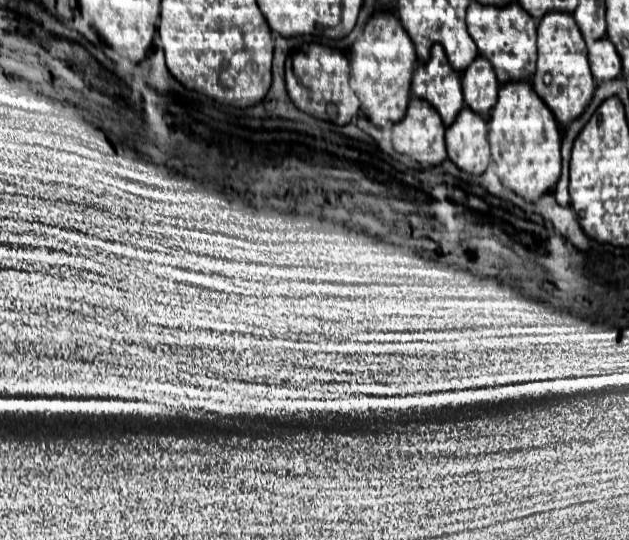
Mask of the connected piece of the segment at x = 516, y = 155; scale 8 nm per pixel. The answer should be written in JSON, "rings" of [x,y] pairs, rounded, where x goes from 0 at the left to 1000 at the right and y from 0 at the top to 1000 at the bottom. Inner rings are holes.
{"rings":[[[812,150],[803,154],[793,165],[793,187],[781,206],[777,220],[777,265],[781,265],[781,294],[784,294],[784,317],[797,331],[797,339],[828,361],[835,372],[854,372],[863,357],[879,354],[882,339],[892,324],[892,254],[882,228],[879,209],[873,198],[851,176],[844,154],[838,150]]]}

